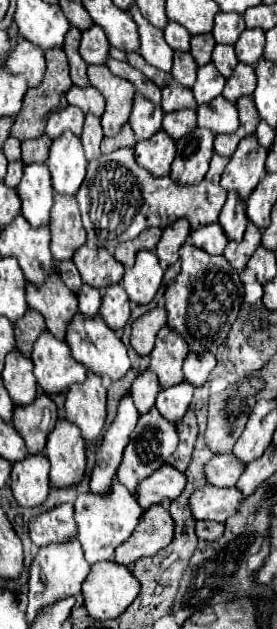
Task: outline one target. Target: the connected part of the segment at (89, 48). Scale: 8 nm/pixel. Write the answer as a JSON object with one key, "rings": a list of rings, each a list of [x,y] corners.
{"rings":[[[97,24],[81,32],[79,54],[87,64],[105,64],[109,56],[109,44],[105,38],[105,32]]]}

